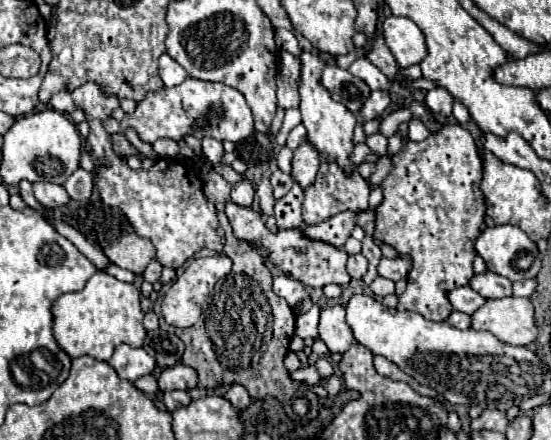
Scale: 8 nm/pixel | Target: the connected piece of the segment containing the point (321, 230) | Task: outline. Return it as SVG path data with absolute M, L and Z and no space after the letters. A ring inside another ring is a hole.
M343 211L315 227L305 225L303 233L311 239L319 239L319 241L331 243L335 247L343 247L345 241L351 237L351 231L355 225L357 225L357 215L353 211Z

